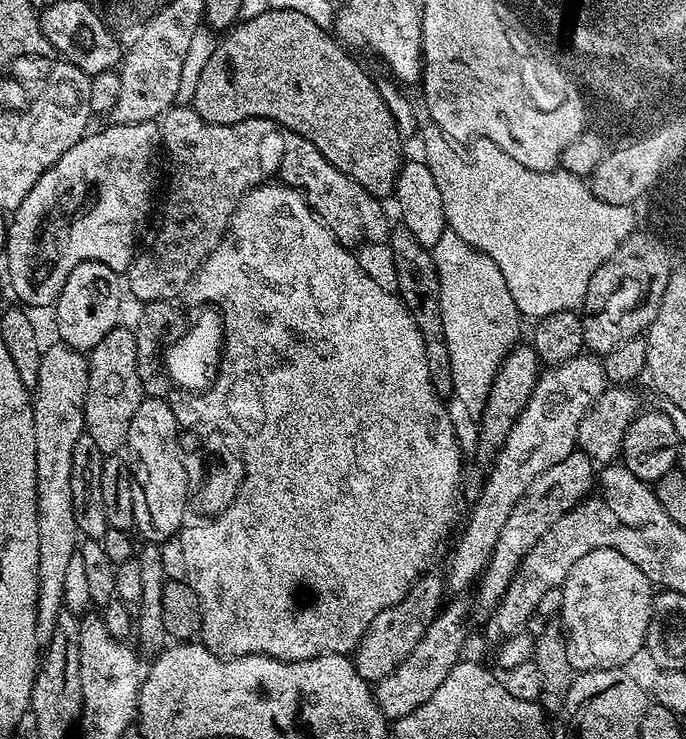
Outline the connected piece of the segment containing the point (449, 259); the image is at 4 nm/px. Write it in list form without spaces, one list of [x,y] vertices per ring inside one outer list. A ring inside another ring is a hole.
[[[445,229],[430,251],[439,276],[439,302],[442,306],[443,329],[450,353],[453,397],[460,402],[467,416],[472,418],[472,421],[478,422],[484,416],[486,400],[489,398],[497,370],[519,343],[522,317],[497,264],[486,253],[473,248],[464,239],[459,238],[456,231]]]

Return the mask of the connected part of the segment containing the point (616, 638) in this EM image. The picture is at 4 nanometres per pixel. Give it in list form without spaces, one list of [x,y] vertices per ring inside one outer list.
[[[599,548],[590,550],[590,554],[582,554],[582,558],[570,566],[570,574],[566,574],[561,592],[562,606],[558,616],[567,637],[570,666],[576,674],[620,668],[645,647],[644,639],[649,639],[654,615],[654,585],[638,566],[634,566],[634,562],[630,562],[630,558],[626,558],[626,554],[618,554],[613,548]]]

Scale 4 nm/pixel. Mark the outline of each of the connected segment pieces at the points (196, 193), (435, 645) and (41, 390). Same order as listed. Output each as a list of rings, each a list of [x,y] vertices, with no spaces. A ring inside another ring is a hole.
[[[173,106],[164,113],[159,121],[163,151],[172,163],[172,185],[164,200],[164,213],[160,216],[160,229],[148,249],[137,251],[126,271],[126,288],[140,299],[150,300],[177,299],[176,292],[183,293],[192,283],[198,269],[208,255],[220,245],[229,231],[232,215],[235,214],[240,200],[265,179],[264,164],[260,161],[260,147],[264,139],[274,131],[270,120],[253,118],[237,124],[215,124],[208,122],[196,113],[191,106]]]
[[[456,598],[452,603],[448,602],[429,623],[424,636],[406,660],[375,685],[373,695],[376,697],[376,704],[389,721],[398,722],[407,714],[413,713],[418,706],[422,706],[442,686],[443,679],[453,666],[459,663],[466,642],[466,606],[462,601],[464,600]]]
[[[55,342],[40,353],[38,382],[31,393],[34,414],[34,454],[36,455],[36,509],[38,510],[38,602],[36,603],[36,643],[44,646],[64,608],[66,573],[70,558],[78,555],[78,533],[74,522],[74,502],[70,498],[70,458],[74,442],[85,435],[84,399],[88,381],[85,353]]]

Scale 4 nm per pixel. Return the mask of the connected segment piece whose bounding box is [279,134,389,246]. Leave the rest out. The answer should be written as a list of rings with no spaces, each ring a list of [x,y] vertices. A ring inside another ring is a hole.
[[[295,134],[287,138],[288,145],[285,146],[284,157],[280,160],[279,179],[290,188],[303,191],[304,201],[343,244],[360,246],[364,243],[387,241],[388,216],[380,205],[383,203],[368,193],[354,178],[340,172],[309,140],[303,140]]]

